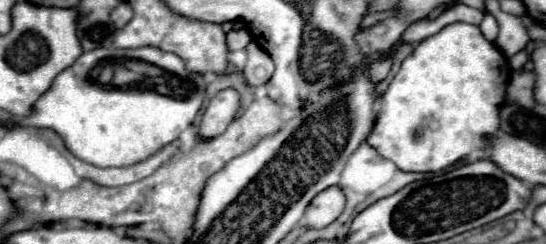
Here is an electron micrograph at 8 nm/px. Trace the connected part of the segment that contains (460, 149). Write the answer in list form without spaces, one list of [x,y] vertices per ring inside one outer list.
[[[451,23],[451,25],[443,27],[439,33],[435,33],[435,35],[431,35],[431,37],[423,39],[423,41],[415,47],[415,51],[401,63],[399,73],[393,77],[389,89],[387,89],[387,91],[383,93],[383,97],[381,97],[381,103],[379,103],[379,107],[377,107],[377,113],[375,113],[375,127],[373,127],[371,135],[367,137],[367,143],[369,143],[381,157],[393,161],[401,171],[411,171],[411,173],[435,173],[435,171],[441,171],[441,169],[453,165],[455,161],[459,161],[461,157],[469,155],[471,151],[475,151],[475,149],[485,149],[485,147],[491,143],[489,137],[495,137],[495,135],[501,131],[501,125],[499,125],[499,123],[501,123],[501,117],[499,117],[499,111],[501,111],[501,105],[503,105],[503,101],[505,101],[505,91],[507,91],[509,79],[511,79],[511,73],[513,73],[513,69],[511,69],[511,65],[509,65],[509,61],[507,61],[507,55],[505,55],[495,43],[487,41],[487,39],[483,37],[483,33],[481,33],[479,27],[467,25],[467,23]]]

